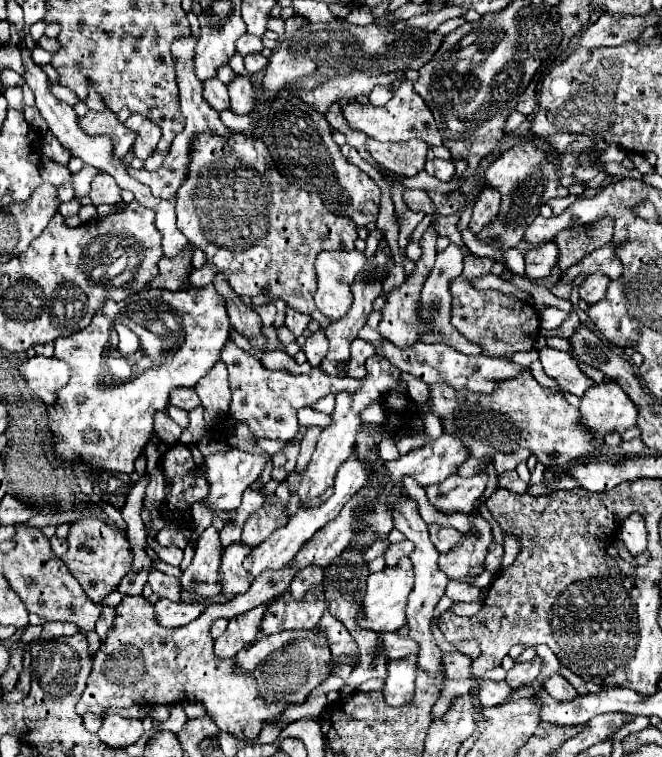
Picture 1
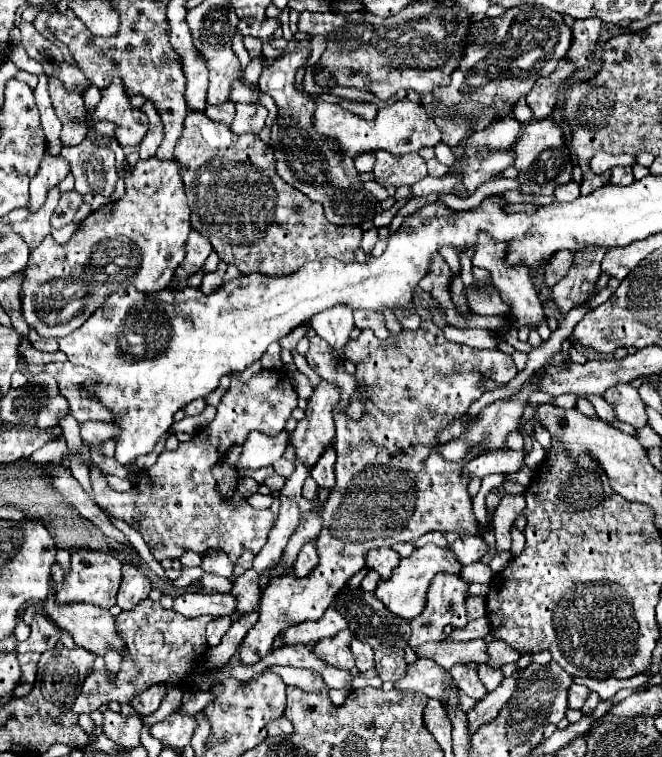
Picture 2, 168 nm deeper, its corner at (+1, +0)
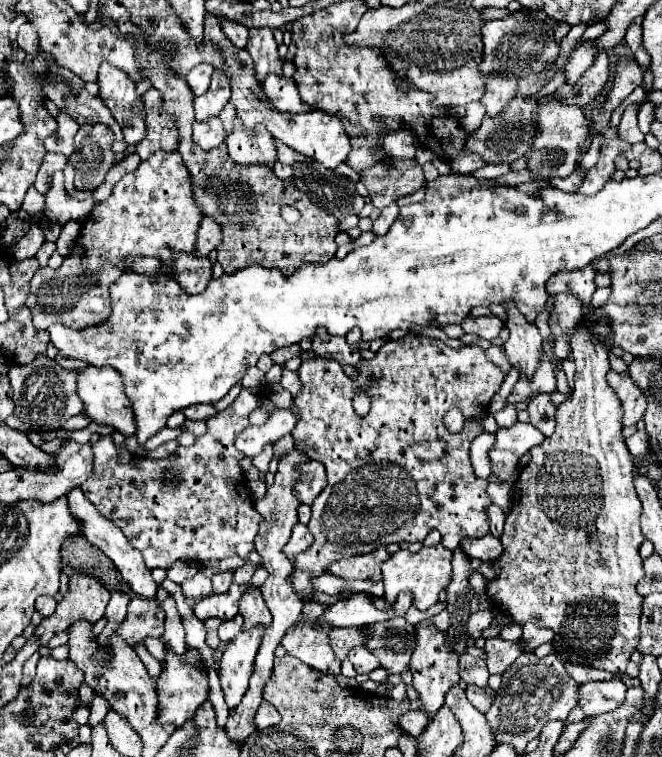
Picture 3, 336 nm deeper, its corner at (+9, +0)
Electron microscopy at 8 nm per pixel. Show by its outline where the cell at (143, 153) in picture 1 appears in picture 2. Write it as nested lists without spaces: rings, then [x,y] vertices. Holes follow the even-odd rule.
[[[145,103],[141,107],[141,111],[149,117],[149,131],[139,145],[139,155],[141,155],[141,159],[149,159],[149,157],[155,155],[155,151],[157,151],[161,139],[163,139],[163,123],[161,123],[159,113],[153,107],[153,103]]]

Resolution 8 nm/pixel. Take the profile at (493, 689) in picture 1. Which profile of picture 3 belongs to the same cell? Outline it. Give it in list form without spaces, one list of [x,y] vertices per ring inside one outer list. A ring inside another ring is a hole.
[[[465,653],[465,655],[459,659],[459,677],[461,677],[461,681],[465,681],[467,685],[487,687],[489,671],[487,671],[487,665],[485,665],[483,659]]]

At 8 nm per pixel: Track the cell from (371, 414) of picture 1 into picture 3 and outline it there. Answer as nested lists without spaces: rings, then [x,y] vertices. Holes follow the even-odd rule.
[[[241,389],[225,411],[207,421],[207,435],[197,437],[191,447],[179,447],[171,457],[161,461],[131,459],[129,463],[121,463],[119,447],[105,447],[105,439],[111,437],[101,437],[93,445],[95,467],[81,485],[81,491],[143,553],[149,569],[169,569],[175,561],[205,563],[233,555],[247,559],[253,551],[253,539],[263,517],[255,511],[239,467],[243,455],[233,443],[249,427],[249,413],[257,409],[261,399],[265,399],[261,393]]]

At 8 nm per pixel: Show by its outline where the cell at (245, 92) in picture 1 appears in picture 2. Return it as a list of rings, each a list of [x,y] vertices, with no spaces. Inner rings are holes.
[[[235,103],[235,121],[231,123],[233,133],[259,133],[267,119],[267,109],[259,103]]]

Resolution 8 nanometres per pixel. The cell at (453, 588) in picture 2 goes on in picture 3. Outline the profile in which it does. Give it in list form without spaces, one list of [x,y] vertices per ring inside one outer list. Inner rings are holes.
[[[431,619],[417,623],[415,629],[417,629],[417,647],[411,655],[411,673],[413,673],[411,685],[415,687],[415,691],[419,695],[419,703],[421,703],[419,711],[423,711],[427,715],[427,719],[431,721],[431,717],[443,707],[443,701],[445,701],[449,687],[459,683],[459,673],[457,673],[459,671],[459,667],[457,667],[459,655],[453,649],[449,649],[445,633],[437,631],[433,627]]]

